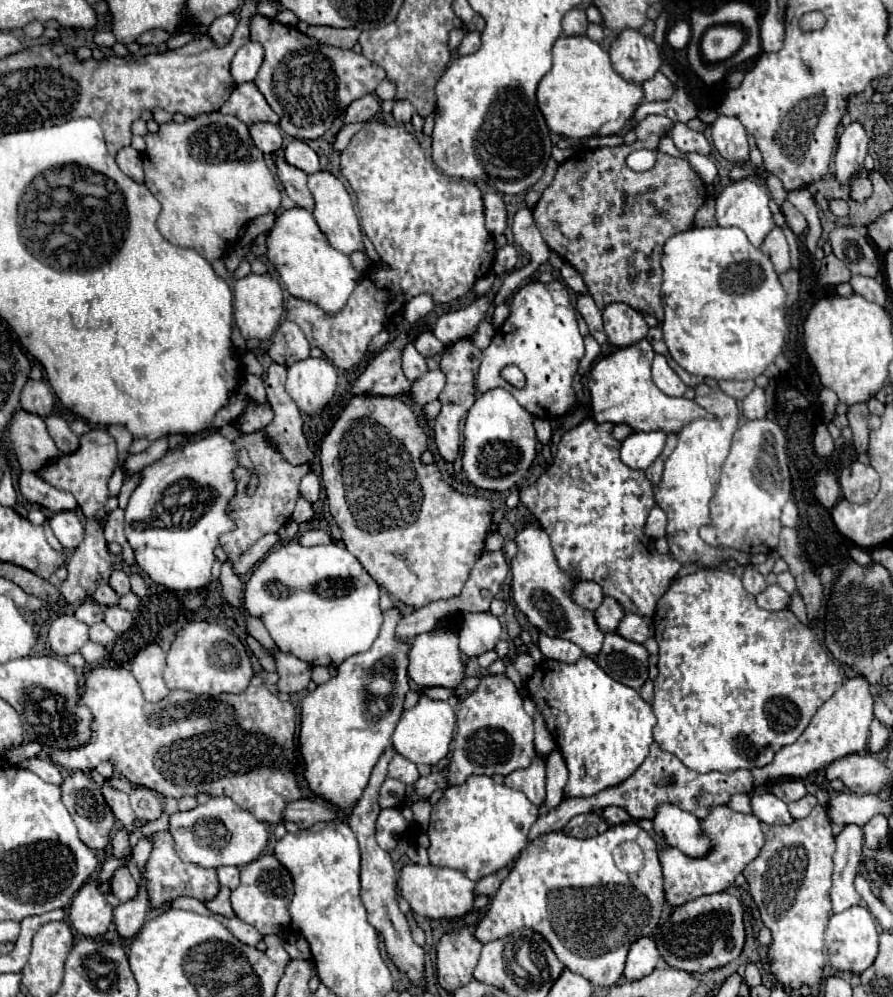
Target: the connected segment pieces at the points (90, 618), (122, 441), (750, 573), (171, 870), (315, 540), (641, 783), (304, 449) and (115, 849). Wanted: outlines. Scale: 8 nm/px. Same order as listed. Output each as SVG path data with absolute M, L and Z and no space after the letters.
M85 601L75 609L75 617L87 625L95 625L95 623L103 621L103 613L105 613L105 609L91 601Z
M107 427L107 431L115 437L117 447L119 447L119 463L123 463L125 457L129 455L127 451L129 451L129 445L131 445L133 437L131 437L131 433L125 427Z
M751 563L745 565L741 581L743 581L743 587L745 587L751 595L759 595L759 593L763 593L765 587L767 587L765 577L763 577L763 575L761 575L761 573L751 565Z
M159 831L153 835L153 851L151 851L151 857L147 861L145 879L147 879L147 887L149 887L149 901L153 903L153 907L161 907L161 905L165 905L165 903L169 903L181 895L195 897L199 901L209 901L219 891L217 871L195 865L195 863L185 863L177 855L173 837L169 831Z
M309 529L303 533L303 537L299 539L301 545L305 547L315 547L315 545L327 545L331 539L325 531L317 531L317 529Z
M657 743L651 745L651 751L647 755L647 759L643 761L643 765L623 783L603 789L601 793L593 795L593 797L585 797L585 799L563 799L551 813L547 813L545 817L537 819L535 825L529 831L529 839L533 841L541 835L559 831L565 827L565 823L579 815L579 813L591 813L591 811L601 811L603 807L615 805L625 809L635 821L639 819L651 819L655 813L655 805L667 801L677 805L683 811L689 811L691 815L695 815L697 819L705 819L709 815L709 811L717 805L727 805L731 795L735 793L751 793L753 791L753 777L751 771L747 769L737 769L733 773L719 773L719 771L711 771L711 773L697 773L687 769L675 755L663 751Z
M271 363L269 371L267 371L267 377L265 377L265 389L267 389L267 399L269 399L269 405L273 407L273 421L263 429L263 437L269 441L271 447L275 447L277 451L281 451L283 459L291 465L313 465L315 461L315 453L311 451L309 443L307 443L307 437L303 433L303 419L301 419L301 413L295 405L295 401L287 395L285 391L285 381L287 381L287 367L283 365L277 365L277 363Z
M119 829L111 841L111 853L121 857L129 853L129 833L125 829Z

